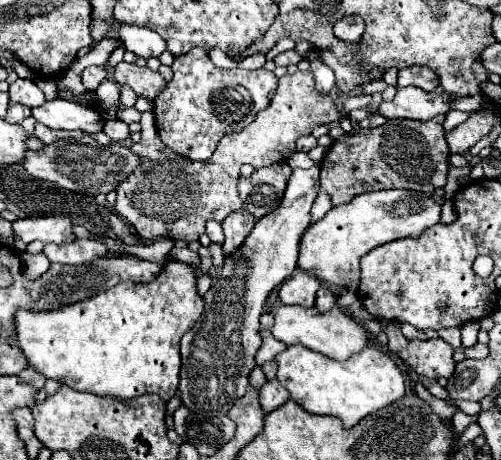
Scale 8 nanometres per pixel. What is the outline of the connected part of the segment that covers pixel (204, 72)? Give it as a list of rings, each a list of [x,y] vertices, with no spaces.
[[[192,48],[184,56],[176,56],[172,64],[174,78],[154,100],[156,128],[162,142],[190,160],[206,162],[222,136],[244,130],[254,116],[270,104],[278,78],[268,70],[226,70],[212,64],[204,48]]]

